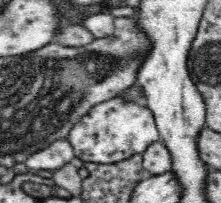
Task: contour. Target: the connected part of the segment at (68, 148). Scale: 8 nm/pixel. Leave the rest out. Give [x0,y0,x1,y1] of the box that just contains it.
[26,137,74,171]

